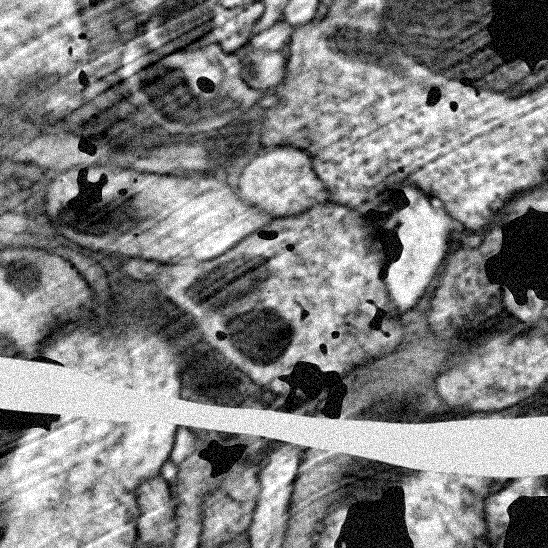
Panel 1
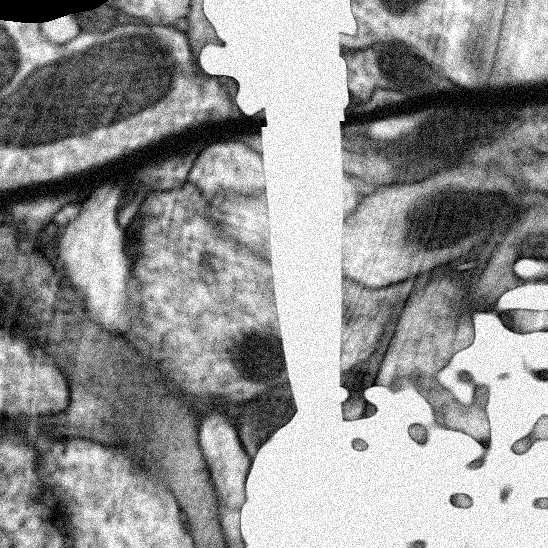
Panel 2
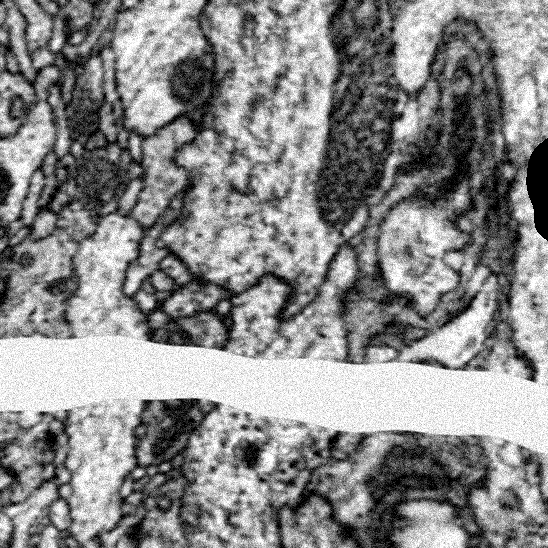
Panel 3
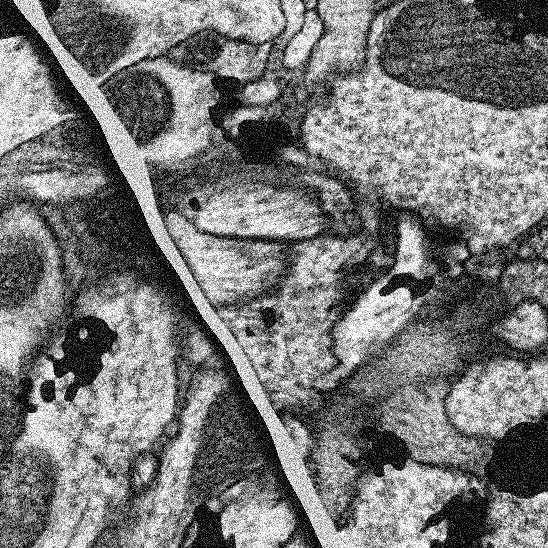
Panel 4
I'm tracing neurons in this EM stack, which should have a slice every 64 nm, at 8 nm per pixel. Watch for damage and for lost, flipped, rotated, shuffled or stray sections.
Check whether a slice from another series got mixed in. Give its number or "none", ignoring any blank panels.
3

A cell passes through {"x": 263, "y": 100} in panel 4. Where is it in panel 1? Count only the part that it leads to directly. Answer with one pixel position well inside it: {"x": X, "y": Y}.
{"x": 276, "y": 37}

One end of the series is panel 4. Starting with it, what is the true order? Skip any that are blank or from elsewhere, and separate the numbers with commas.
4, 2, 1

